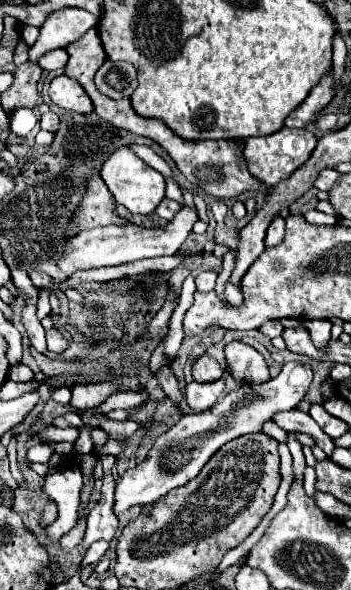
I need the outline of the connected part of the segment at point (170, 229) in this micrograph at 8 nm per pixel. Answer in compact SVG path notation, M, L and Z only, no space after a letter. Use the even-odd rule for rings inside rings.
M183 207L175 219L163 227L163 229L145 229L137 225L125 225L125 227L97 227L79 233L77 237L69 239L63 245L63 253L57 261L57 267L63 275L71 277L75 271L85 271L93 267L105 267L105 265L121 265L121 263L131 263L137 259L147 259L147 257L159 257L159 255L175 255L187 235L191 233L193 223L199 219L195 209Z

